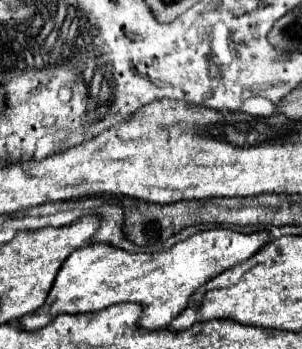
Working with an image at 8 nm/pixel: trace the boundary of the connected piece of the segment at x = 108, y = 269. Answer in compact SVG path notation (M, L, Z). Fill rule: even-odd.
M212 228L178 242L166 252L132 254L108 244L92 244L74 250L56 274L56 280L48 292L44 306L36 312L18 318L22 330L36 330L46 326L54 316L64 312L98 312L112 304L134 302L142 306L140 326L144 330L160 330L170 324L196 288L232 268L250 256L254 256L268 242L266 232L240 234L226 228Z

